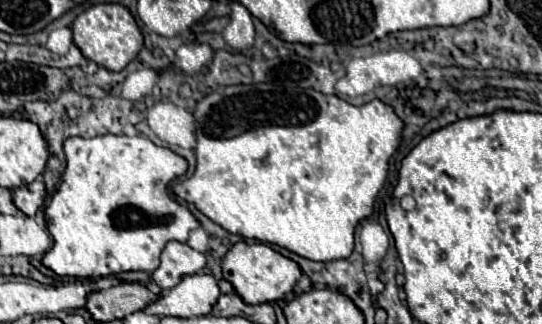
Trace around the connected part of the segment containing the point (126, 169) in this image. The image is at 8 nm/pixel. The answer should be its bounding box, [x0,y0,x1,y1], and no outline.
[42,134,198,278]

